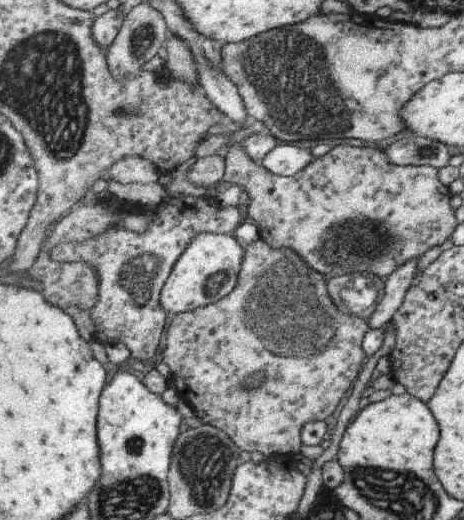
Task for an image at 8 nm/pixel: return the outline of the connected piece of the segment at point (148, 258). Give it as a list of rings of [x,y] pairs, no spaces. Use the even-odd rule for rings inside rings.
[[[169,196],[163,204],[162,209],[152,213],[144,232],[136,233],[116,224],[116,228],[100,234],[98,238],[54,250],[57,260],[80,261],[98,270],[100,298],[90,311],[95,326],[93,336],[102,344],[124,343],[131,351],[130,357],[142,363],[155,362],[168,322],[168,314],[160,304],[161,293],[176,262],[192,244],[192,238],[202,232],[232,236],[240,226],[240,219],[249,221],[247,213],[238,204],[222,207],[204,196]]]

